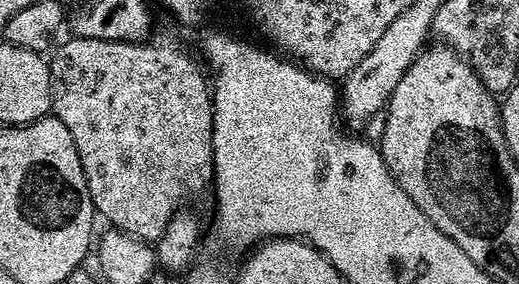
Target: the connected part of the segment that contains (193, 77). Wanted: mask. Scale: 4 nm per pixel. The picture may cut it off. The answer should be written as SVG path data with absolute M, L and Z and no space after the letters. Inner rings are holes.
M71 39L68 45L60 44L54 50L55 58L50 58L51 91L53 94L53 113L73 135L73 143L79 152L81 167L85 171L87 190L91 202L95 205L96 214L108 221L110 228L116 233L123 233L134 241L142 243L157 243L165 235L167 225L184 208L190 197L212 188L215 180L215 106L213 104L213 89L205 76L204 70L194 65L175 45L151 45L140 43L128 45L114 41L80 41Z

